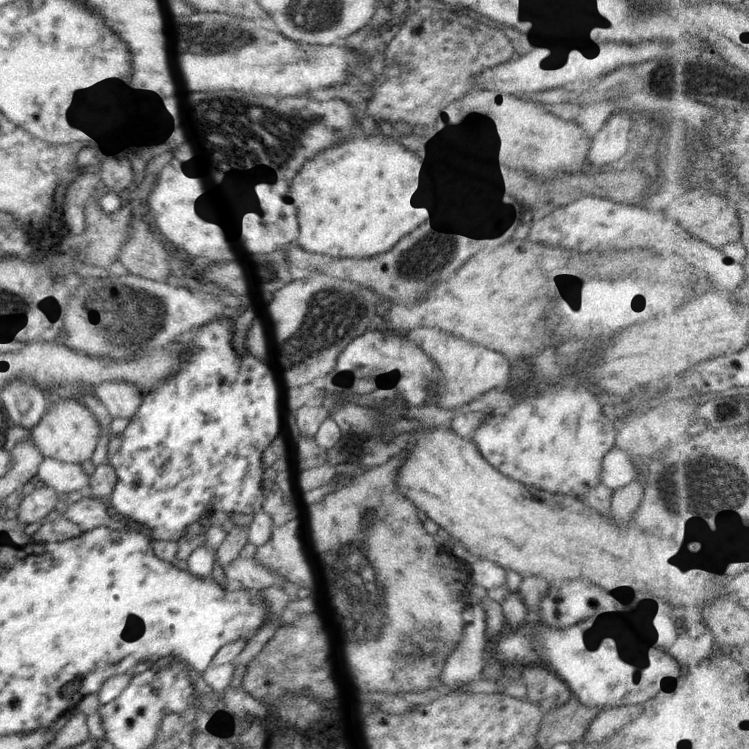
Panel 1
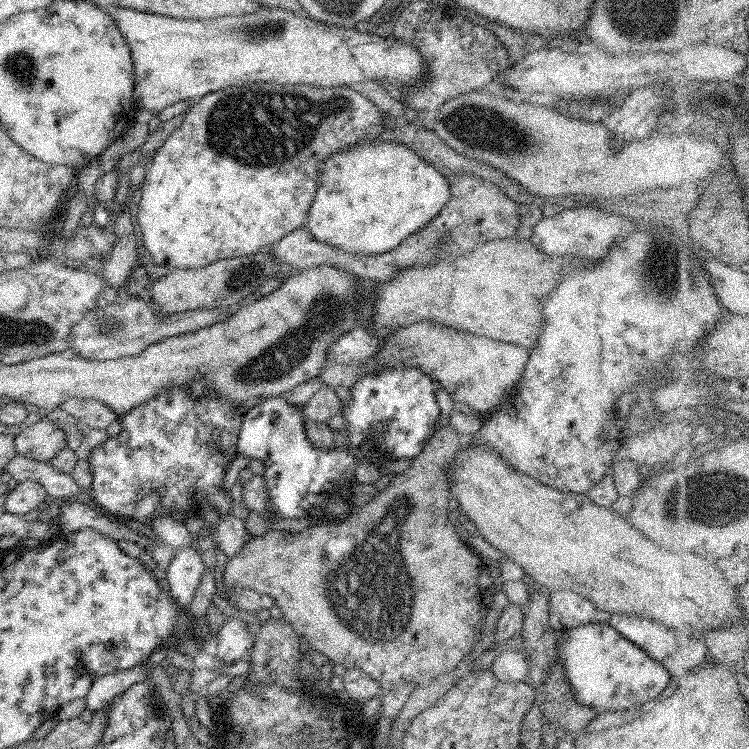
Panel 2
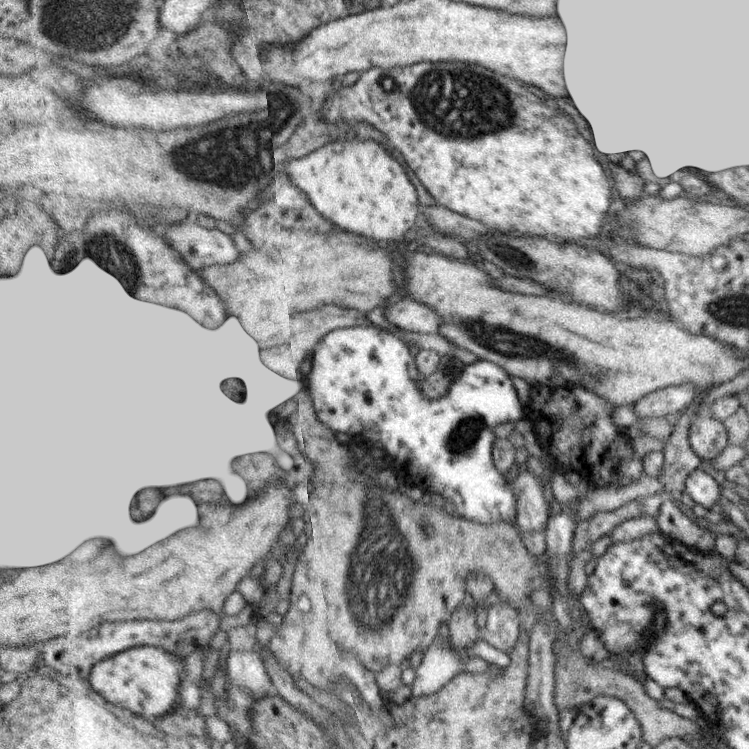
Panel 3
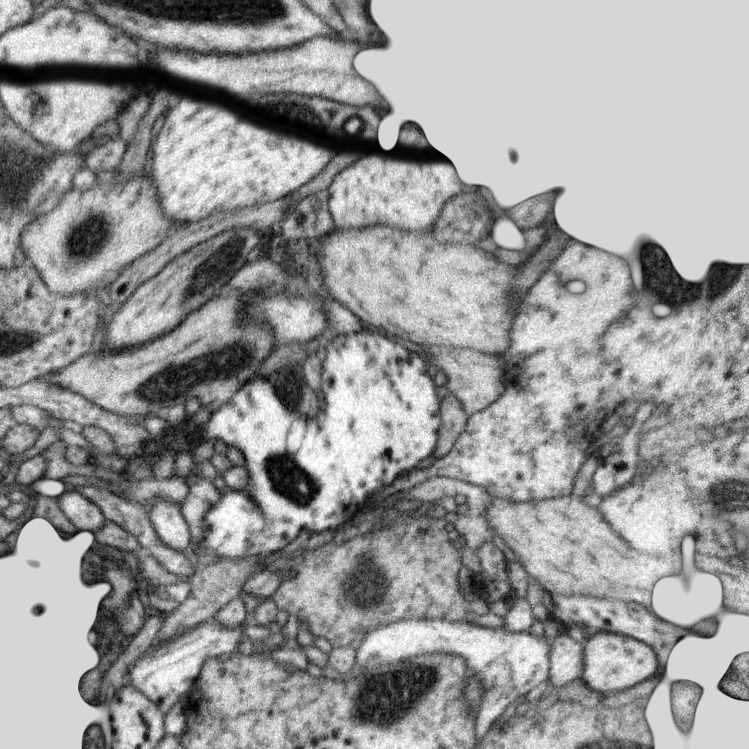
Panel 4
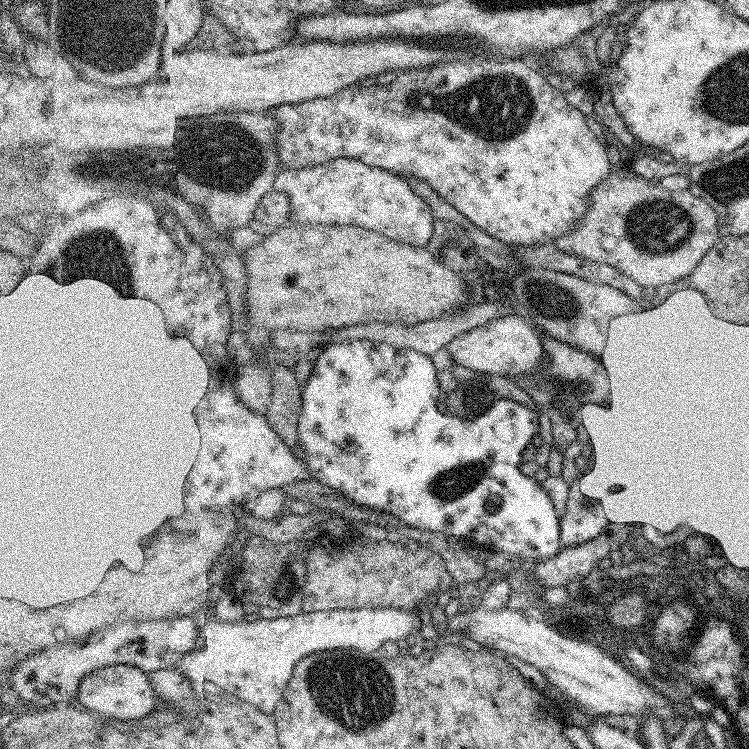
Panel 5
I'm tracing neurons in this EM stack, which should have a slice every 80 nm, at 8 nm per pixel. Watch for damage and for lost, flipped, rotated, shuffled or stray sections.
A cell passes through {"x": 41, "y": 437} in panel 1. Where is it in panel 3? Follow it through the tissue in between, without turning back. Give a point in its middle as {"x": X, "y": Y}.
{"x": 707, "y": 436}

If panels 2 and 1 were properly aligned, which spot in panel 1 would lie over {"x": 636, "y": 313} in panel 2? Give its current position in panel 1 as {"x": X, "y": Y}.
{"x": 623, "y": 305}

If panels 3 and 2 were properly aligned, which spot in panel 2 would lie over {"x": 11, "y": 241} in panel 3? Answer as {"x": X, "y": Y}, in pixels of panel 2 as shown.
{"x": 748, "y": 233}

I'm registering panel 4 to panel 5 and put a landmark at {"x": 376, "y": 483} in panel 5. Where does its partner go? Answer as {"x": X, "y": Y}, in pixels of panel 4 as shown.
{"x": 377, "y": 487}

